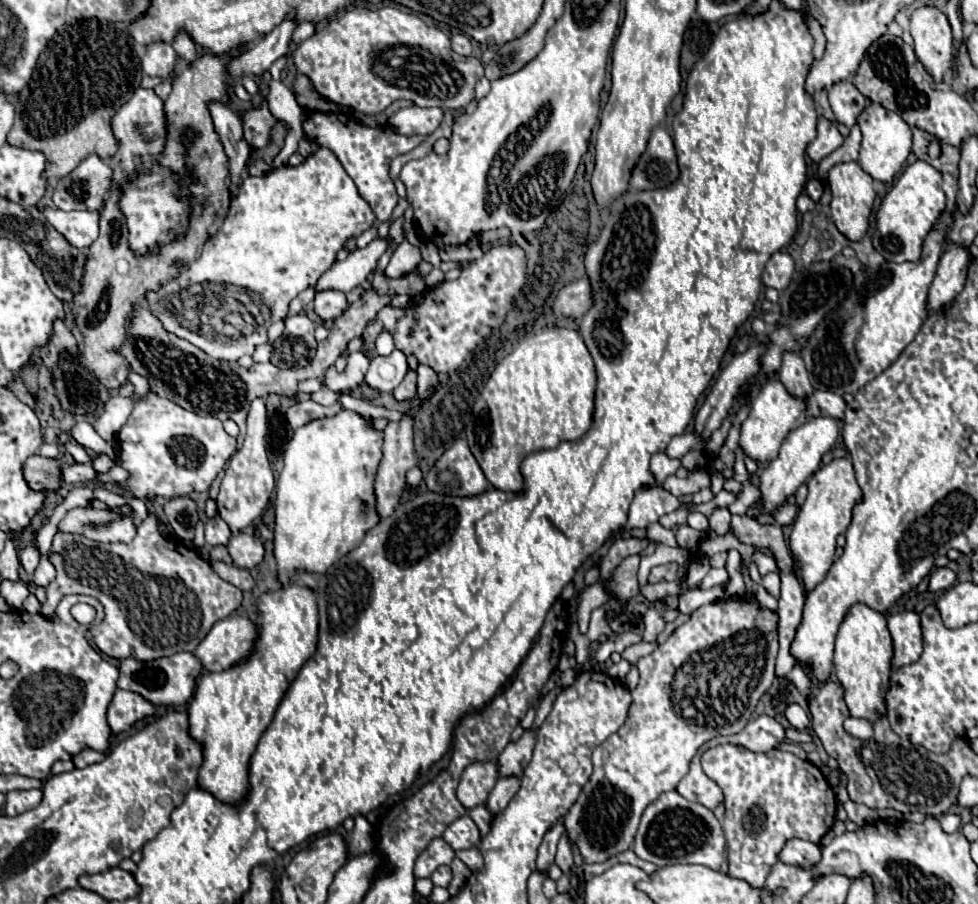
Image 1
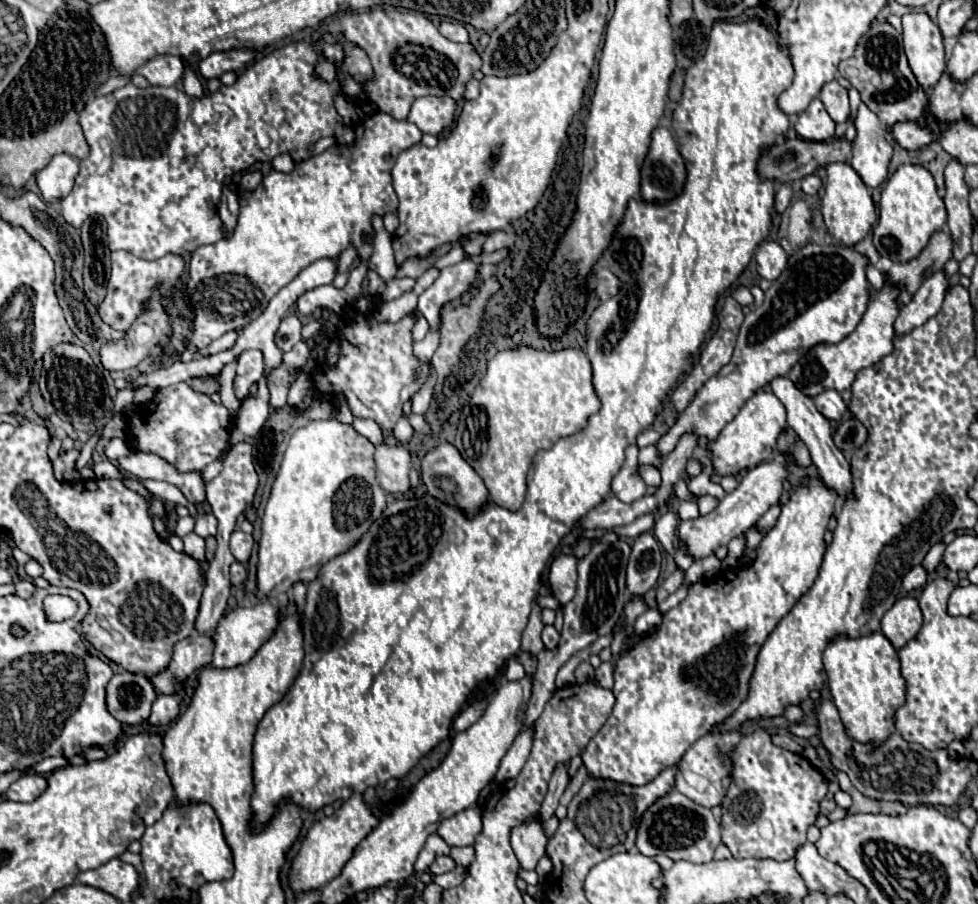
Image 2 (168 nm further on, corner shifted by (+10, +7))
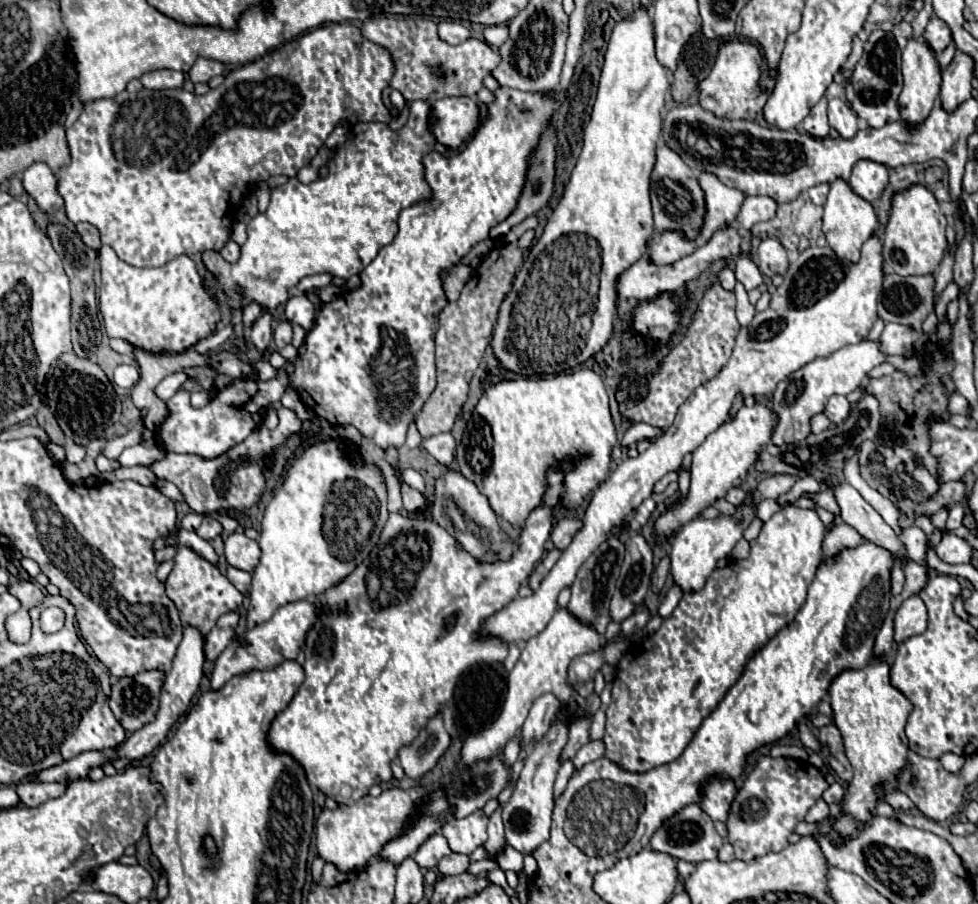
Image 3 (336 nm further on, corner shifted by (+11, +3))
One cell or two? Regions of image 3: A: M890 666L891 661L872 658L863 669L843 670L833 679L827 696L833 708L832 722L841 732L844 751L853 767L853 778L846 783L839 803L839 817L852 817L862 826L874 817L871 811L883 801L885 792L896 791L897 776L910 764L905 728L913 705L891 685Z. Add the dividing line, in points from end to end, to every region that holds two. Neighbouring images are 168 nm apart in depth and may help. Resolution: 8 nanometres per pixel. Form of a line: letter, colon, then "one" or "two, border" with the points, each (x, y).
A: one

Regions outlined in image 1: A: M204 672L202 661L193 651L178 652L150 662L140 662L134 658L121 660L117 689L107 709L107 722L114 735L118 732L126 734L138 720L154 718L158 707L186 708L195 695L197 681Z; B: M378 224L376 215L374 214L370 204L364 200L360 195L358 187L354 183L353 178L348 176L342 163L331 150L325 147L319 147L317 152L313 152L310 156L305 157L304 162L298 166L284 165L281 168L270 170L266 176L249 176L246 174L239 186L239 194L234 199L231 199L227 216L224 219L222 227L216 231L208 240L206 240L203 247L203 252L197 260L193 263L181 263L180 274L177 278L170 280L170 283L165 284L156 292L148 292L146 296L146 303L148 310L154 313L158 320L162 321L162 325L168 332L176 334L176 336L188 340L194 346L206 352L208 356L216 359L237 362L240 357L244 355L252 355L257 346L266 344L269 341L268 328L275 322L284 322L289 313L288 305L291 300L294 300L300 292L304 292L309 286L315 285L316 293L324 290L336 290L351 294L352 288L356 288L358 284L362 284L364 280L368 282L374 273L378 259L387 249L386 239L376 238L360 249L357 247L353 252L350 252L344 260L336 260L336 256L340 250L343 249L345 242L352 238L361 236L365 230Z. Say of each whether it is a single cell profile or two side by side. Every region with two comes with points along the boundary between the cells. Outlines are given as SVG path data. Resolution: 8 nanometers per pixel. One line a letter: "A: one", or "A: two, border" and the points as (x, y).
A: two, border (117, 688), (135, 691), (149, 699), (157, 707)
B: two, border (336, 261), (317, 278), (315, 284)

